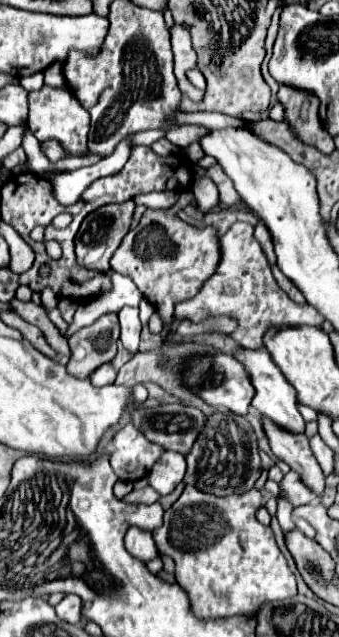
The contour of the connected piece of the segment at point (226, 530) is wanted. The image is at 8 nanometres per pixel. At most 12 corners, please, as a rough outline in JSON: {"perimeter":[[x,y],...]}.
{"perimeter":[[193,486],[153,530],[195,618],[251,616],[295,576],[257,488]]}

